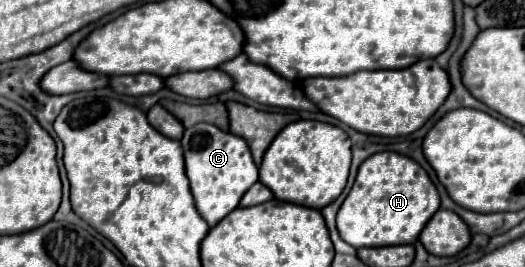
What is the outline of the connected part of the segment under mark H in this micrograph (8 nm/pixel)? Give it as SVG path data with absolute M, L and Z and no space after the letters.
M382 151L368 157L356 175L356 181L344 199L336 223L340 237L352 247L412 245L420 231L440 209L440 197L428 173L410 157L396 151Z

